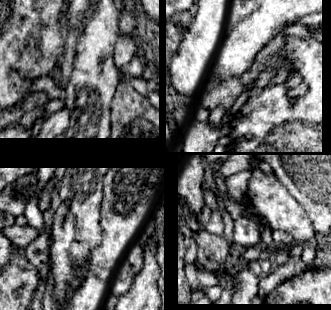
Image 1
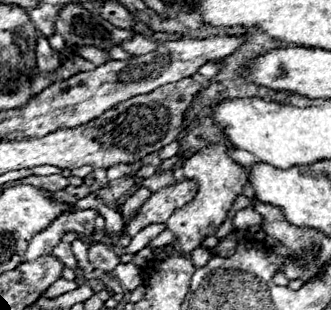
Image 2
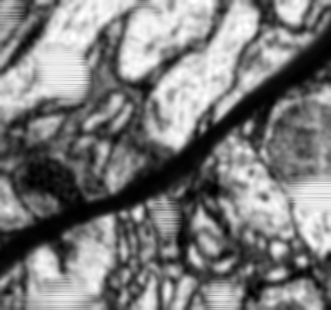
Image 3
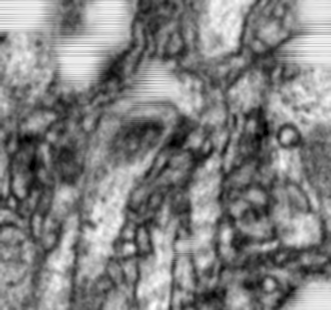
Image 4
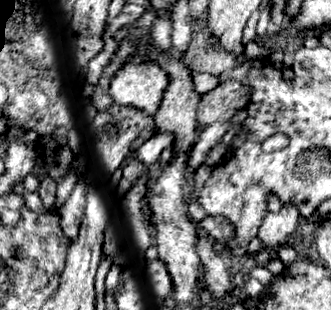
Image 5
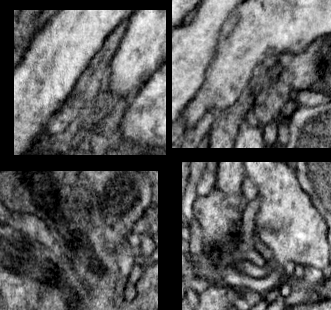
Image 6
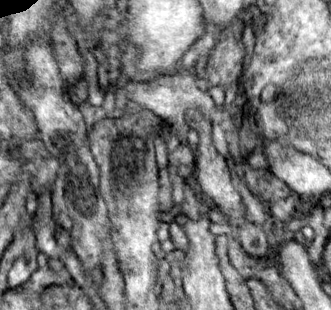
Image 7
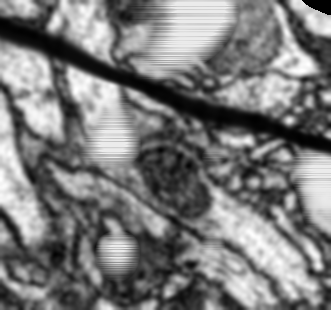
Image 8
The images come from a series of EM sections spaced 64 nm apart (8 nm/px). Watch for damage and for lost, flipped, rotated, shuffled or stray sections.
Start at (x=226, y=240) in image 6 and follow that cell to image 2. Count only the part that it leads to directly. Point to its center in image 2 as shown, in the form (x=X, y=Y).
(x=138, y=198)

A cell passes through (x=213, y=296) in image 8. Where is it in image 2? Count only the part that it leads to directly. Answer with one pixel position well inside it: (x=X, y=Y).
(x=11, y=34)

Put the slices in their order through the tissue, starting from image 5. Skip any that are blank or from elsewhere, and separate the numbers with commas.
5, 4, 7, 1, 2, 8, 3, 6

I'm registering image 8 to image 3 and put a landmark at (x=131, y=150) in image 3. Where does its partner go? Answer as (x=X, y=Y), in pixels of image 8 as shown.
(x=130, y=173)

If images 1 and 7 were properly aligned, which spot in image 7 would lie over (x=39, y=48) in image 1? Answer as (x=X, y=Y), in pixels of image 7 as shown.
(x=0, y=113)

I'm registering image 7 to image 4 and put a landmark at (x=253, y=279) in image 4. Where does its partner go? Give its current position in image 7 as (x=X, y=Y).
(x=295, y=234)

